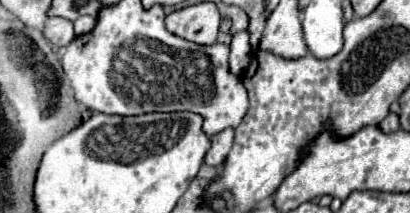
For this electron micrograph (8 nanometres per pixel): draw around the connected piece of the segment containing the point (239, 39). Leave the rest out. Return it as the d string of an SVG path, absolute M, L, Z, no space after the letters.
M238 32L232 36L232 42L230 42L230 58L228 58L228 64L230 64L230 72L236 74L236 76L242 76L248 68L248 62L250 62L250 44L248 44L248 32Z

